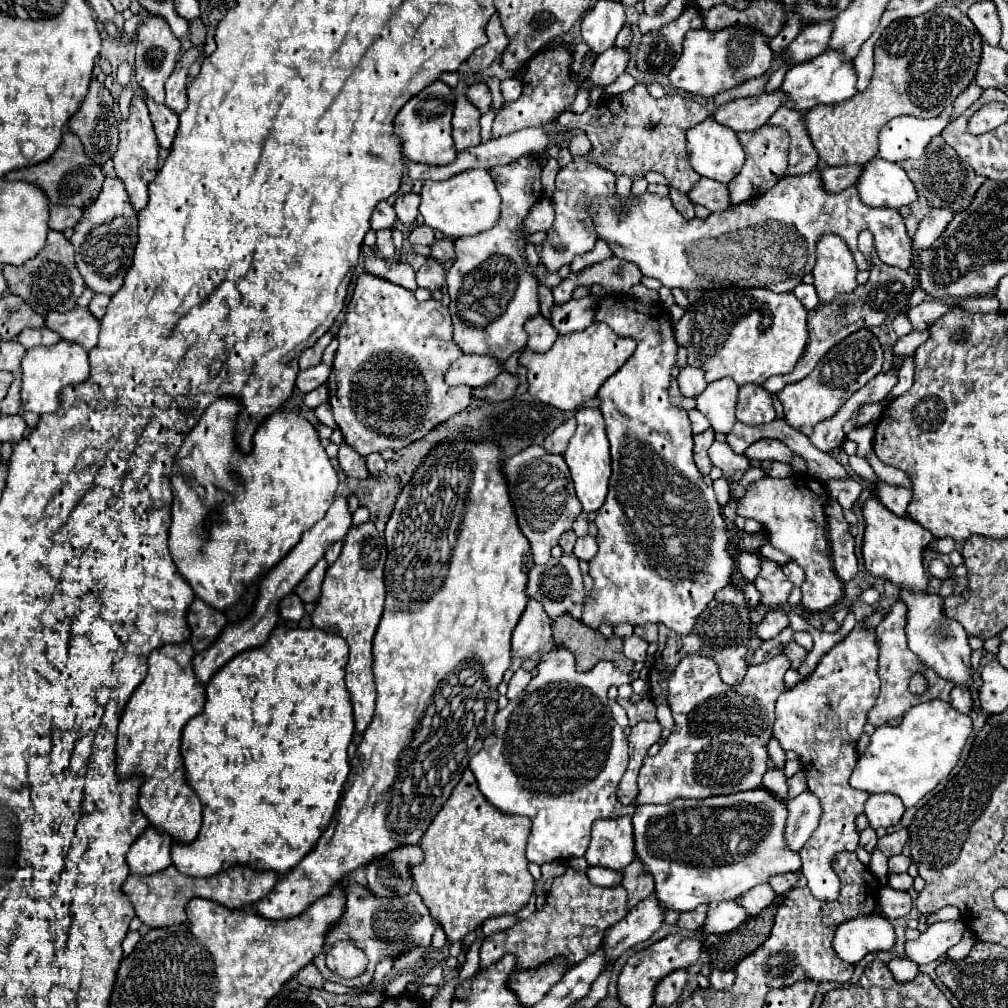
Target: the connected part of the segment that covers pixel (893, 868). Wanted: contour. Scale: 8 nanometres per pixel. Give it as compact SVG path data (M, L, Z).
M893 855L891 859L889 859L889 873L905 873L907 869L909 869L909 865L911 865L911 859L909 857L905 857L905 855Z

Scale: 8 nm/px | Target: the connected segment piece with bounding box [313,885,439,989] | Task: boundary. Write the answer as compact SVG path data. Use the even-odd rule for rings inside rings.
M347 885L345 891L347 891L345 913L339 919L339 923L329 931L327 943L351 941L353 945L357 945L359 949L365 951L369 965L361 977L347 981L347 979L329 975L325 961L313 961L327 981L337 981L337 983L343 983L343 985L349 985L355 989L365 989L365 987L369 987L373 971L381 959L397 959L415 947L429 947L431 937L433 937L435 929L439 927L439 923L429 915L427 907L423 905L423 901L415 889L403 897L387 897L387 899L381 899L379 895L375 895L373 891L367 891L367 887L361 887L361 885Z

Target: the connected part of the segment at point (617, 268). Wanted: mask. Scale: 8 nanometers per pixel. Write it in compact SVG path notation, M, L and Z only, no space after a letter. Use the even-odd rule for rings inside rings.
M607 259L601 263L595 263L591 267L585 267L581 273L571 271L569 277L553 287L553 299L555 305L561 305L563 301L569 301L573 291L579 285L593 285L593 283L601 283L609 295L627 295L627 291L637 285L641 281L643 273L639 271L637 265L629 263L629 261L621 261L621 259Z

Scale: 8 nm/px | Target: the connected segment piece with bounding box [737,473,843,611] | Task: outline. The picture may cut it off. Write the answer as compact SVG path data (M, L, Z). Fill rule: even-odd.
M793 473L785 479L763 477L753 483L745 497L739 499L737 515L745 519L759 521L769 533L769 543L787 553L805 571L805 583L801 585L803 599L801 605L809 611L823 611L837 603L843 595L843 581L837 577L831 561L831 549L827 541L827 515L825 507L829 503L827 489L821 481L811 479L803 473Z

